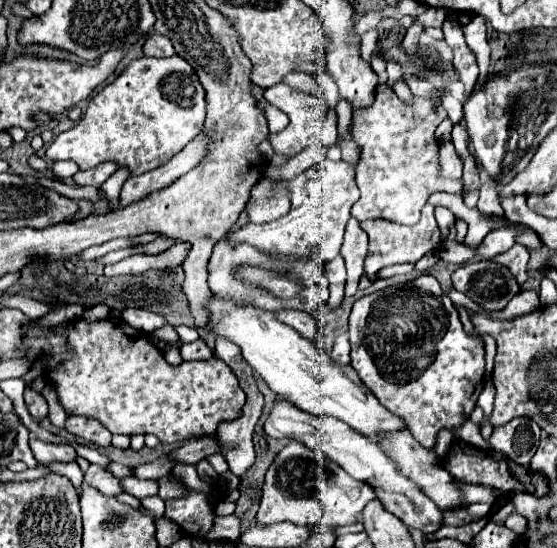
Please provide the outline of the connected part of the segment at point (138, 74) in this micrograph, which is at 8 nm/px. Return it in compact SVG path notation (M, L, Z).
M178 55L172 57L140 57L134 59L110 85L106 85L94 99L90 99L84 117L70 131L60 133L50 147L46 149L46 157L50 161L70 159L78 163L80 169L92 169L104 161L118 161L120 167L130 167L132 175L142 175L150 169L164 165L176 151L182 151L204 125L206 117L206 99L204 87L198 81L194 69Z

